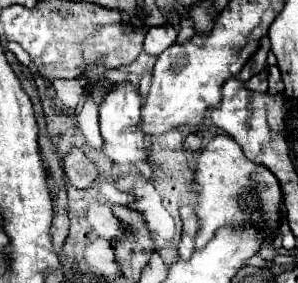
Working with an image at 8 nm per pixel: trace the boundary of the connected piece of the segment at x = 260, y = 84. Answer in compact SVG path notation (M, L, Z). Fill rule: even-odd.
M269 66L265 68L265 72L257 72L255 76L251 76L251 80L247 80L247 86L251 88L251 90L259 90L259 92L265 92L265 88L267 88L267 72L269 72Z

